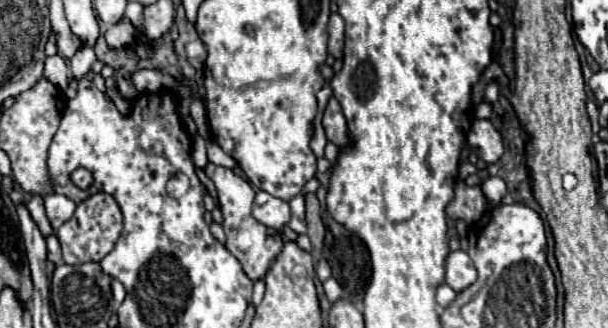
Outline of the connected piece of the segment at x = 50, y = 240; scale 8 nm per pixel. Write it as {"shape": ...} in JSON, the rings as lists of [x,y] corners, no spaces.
{"shape":[[[48,236],[46,244],[48,244],[48,260],[54,262],[54,264],[60,264],[62,262],[62,252],[60,252],[58,238],[56,236]]]}

